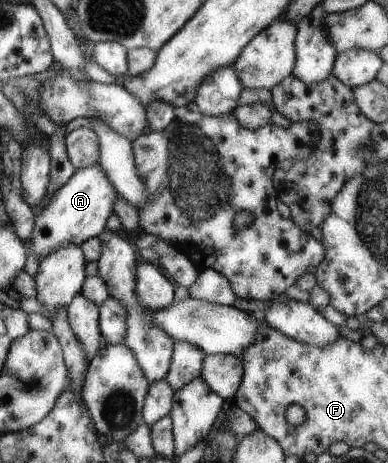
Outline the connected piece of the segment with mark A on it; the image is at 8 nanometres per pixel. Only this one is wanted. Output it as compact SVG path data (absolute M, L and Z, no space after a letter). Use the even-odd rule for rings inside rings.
M98 162L76 169L72 177L52 193L44 209L34 215L32 231L28 235L28 249L41 260L56 249L68 245L80 246L92 236L97 236L105 229L106 219L114 211L112 205L116 195Z

